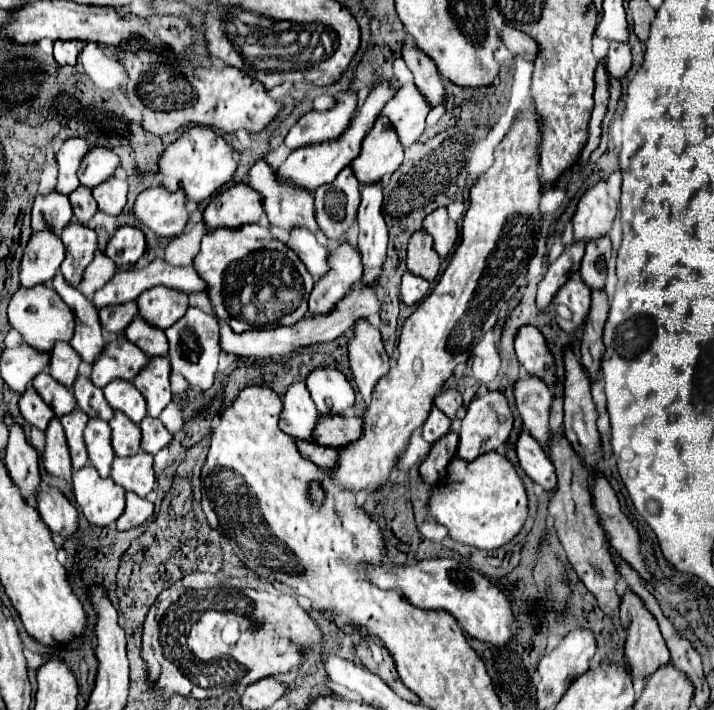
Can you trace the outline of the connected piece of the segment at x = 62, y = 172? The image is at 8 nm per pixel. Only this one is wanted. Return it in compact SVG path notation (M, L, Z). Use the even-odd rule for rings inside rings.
M69 138L61 150L57 152L57 164L59 164L59 180L57 180L57 192L59 194L71 194L77 188L77 170L83 160L83 156L91 150L91 144L81 138Z

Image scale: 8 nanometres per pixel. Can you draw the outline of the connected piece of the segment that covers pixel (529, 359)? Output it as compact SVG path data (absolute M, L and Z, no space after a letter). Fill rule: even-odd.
M523 326L515 340L515 352L521 366L531 374L541 378L547 386L557 384L555 358L547 346L545 336L535 326Z

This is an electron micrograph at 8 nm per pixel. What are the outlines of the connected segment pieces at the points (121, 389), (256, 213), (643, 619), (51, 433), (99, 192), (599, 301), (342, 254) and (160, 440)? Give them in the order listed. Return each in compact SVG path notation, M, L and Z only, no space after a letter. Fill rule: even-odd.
M125 380L109 382L109 386L103 388L103 394L113 410L127 414L135 424L139 424L147 416L145 398L133 386L133 382L125 382Z
M235 184L227 190L221 190L219 196L215 194L209 202L209 206L203 212L203 224L207 232L217 228L241 228L245 224L259 222L263 210L261 210L261 198L249 190L249 186Z
M625 590L625 594L621 596L621 626L627 632L627 642L625 642L625 656L627 656L627 668L631 672L633 678L647 678L651 676L657 668L669 664L669 650L665 646L665 640L659 632L657 620L653 618L653 614L645 608L643 600L633 592L633 590Z
M57 418L47 428L47 440L45 440L45 452L43 452L43 466L49 474L59 476L67 482L71 482L71 458L69 458L69 448L65 440L63 426Z
M115 174L109 182L103 182L93 190L93 198L99 204L99 210L109 216L119 216L127 204L127 180L121 174Z
M593 290L593 306L589 310L589 318L585 320L583 340L581 340L581 364L589 376L599 376L601 358L605 354L603 346L603 326L607 322L609 304L605 290Z
M349 242L337 246L335 254L329 258L329 274L321 278L313 294L309 296L309 314L325 316L331 314L339 300L343 300L353 286L361 280L361 258L357 258L357 248Z
M145 418L141 424L141 450L145 450L147 454L157 454L161 448L165 448L171 442L171 434L167 432L167 428L161 424L161 420L157 418Z

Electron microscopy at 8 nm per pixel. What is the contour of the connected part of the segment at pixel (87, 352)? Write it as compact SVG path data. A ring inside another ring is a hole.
M61 272L55 274L53 288L75 316L77 326L69 344L73 346L73 350L77 350L83 362L93 364L105 348L101 336L101 324L97 318L97 308L79 290L73 290L73 286L69 286L65 278L61 278Z

